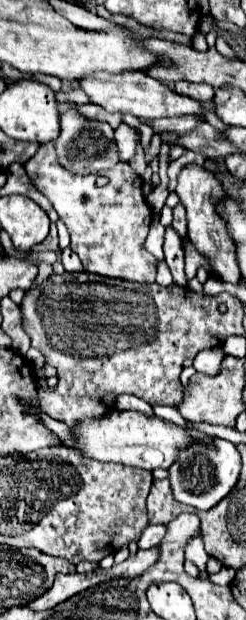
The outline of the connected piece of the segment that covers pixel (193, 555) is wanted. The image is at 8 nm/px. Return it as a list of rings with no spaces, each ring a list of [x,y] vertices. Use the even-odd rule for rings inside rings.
[[[195,537],[193,541],[189,541],[187,549],[185,549],[185,557],[189,561],[193,561],[201,573],[205,573],[205,567],[207,567],[207,561],[209,561],[209,555],[205,553],[205,547],[203,547],[203,541],[201,537]]]

